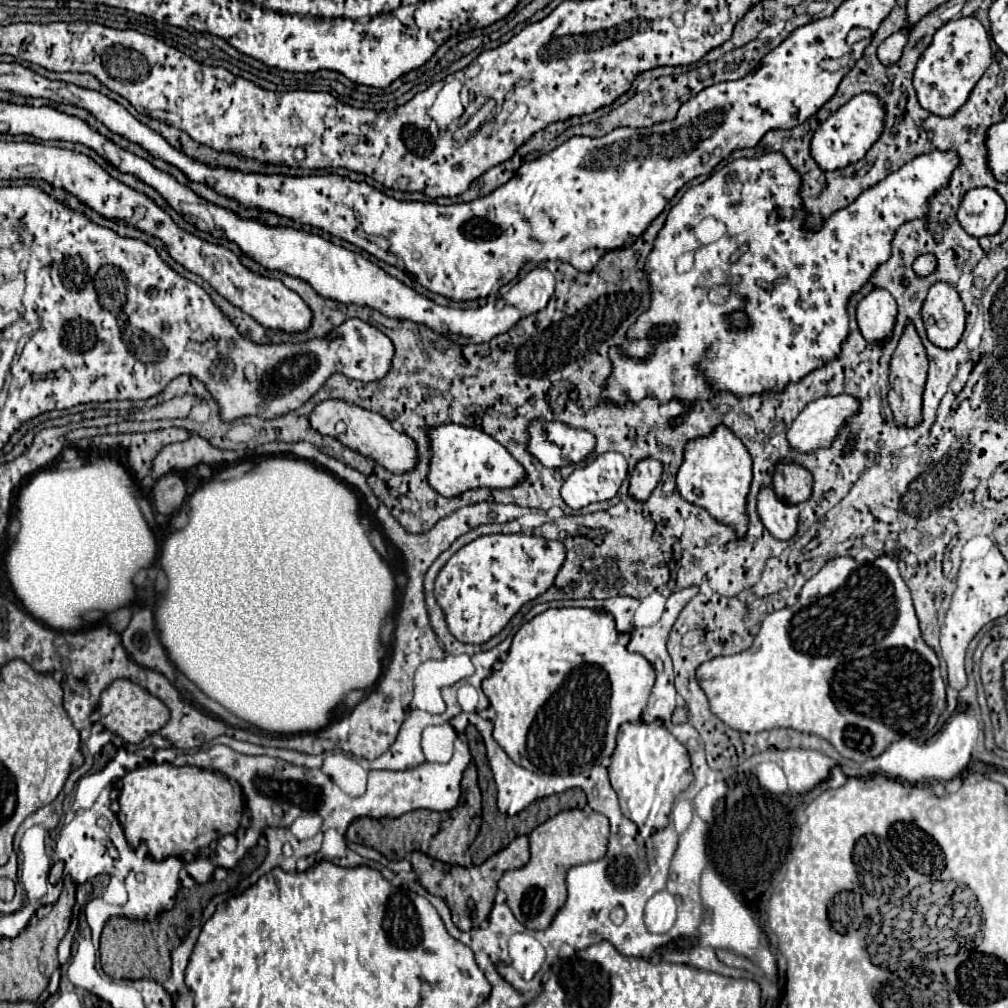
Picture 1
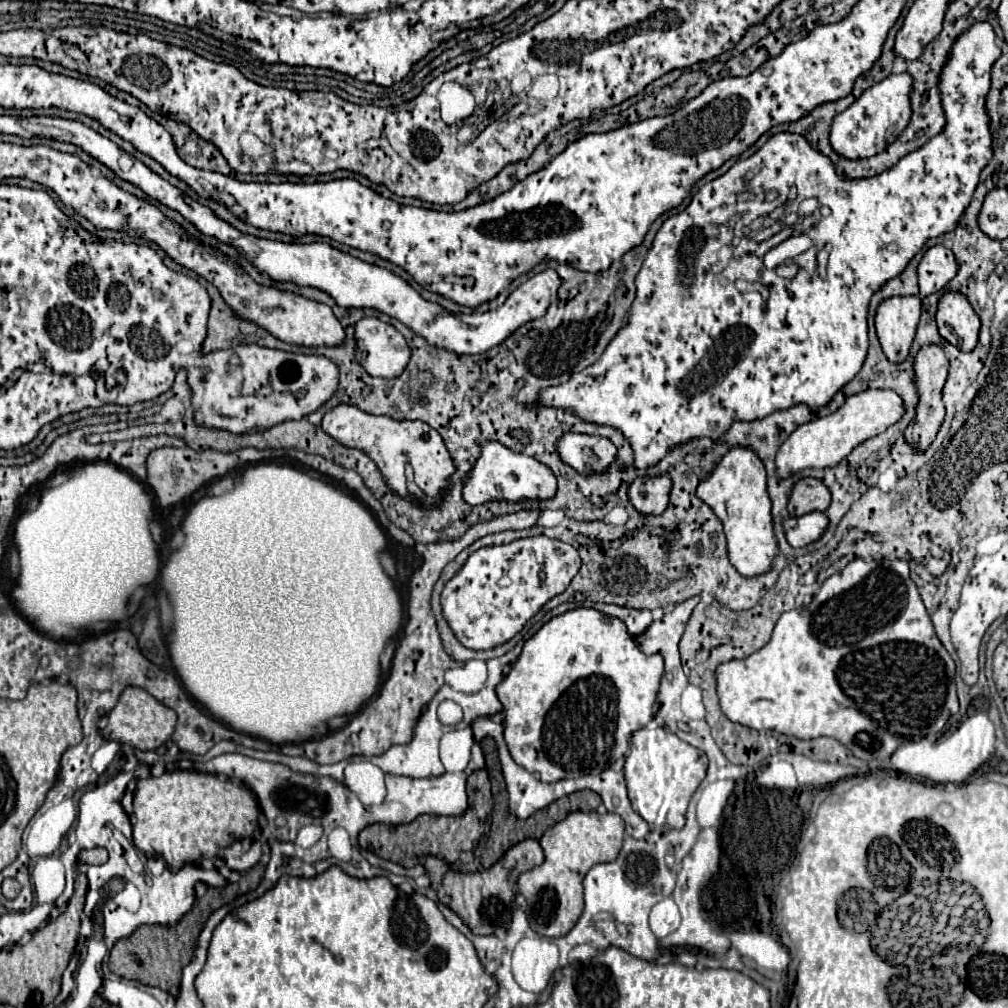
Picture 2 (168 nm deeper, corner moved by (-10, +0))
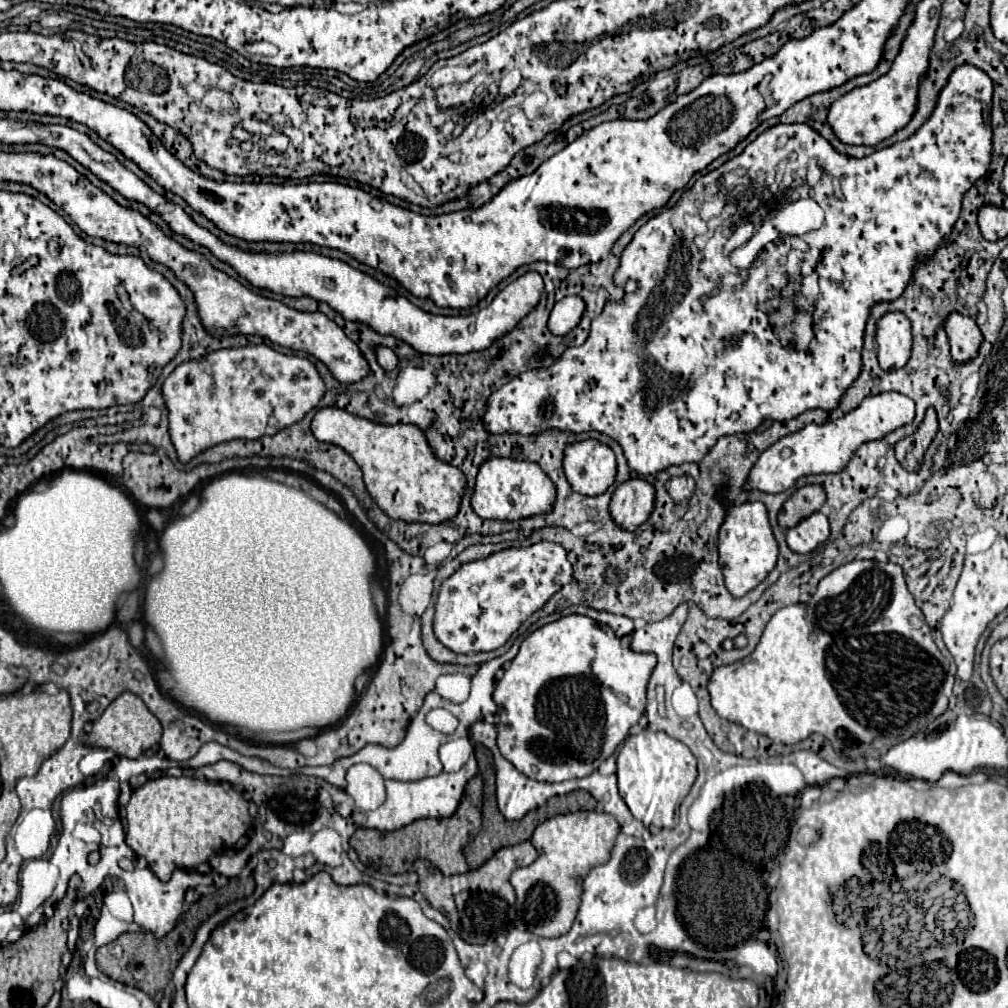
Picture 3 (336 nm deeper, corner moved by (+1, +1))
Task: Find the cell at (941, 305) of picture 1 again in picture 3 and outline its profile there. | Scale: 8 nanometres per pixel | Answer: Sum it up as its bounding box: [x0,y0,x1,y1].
[944,312,982,362]

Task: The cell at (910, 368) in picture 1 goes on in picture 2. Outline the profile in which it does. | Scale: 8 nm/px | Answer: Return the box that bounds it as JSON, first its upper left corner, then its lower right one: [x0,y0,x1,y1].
[905,345,949,451]

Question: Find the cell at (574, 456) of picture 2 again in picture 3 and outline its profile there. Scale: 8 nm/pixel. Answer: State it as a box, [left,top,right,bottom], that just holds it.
[564,440,616,496]

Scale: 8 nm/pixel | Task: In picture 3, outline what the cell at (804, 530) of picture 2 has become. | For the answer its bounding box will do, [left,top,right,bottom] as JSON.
[786,512,830,554]

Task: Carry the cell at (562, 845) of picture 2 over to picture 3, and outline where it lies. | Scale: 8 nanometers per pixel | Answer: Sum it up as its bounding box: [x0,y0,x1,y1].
[510,810,618,938]

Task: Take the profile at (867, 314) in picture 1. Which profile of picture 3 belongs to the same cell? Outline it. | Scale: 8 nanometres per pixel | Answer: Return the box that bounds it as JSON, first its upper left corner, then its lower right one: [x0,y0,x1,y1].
[876,312,912,370]

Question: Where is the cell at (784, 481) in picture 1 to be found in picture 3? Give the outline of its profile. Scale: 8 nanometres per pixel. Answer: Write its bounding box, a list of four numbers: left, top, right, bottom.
[778,484,826,528]

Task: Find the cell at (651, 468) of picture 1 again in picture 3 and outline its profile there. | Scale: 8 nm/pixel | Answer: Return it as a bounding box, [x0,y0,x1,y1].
[610,478,656,530]

